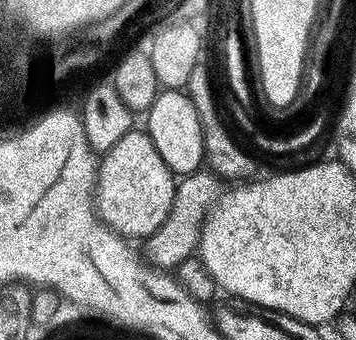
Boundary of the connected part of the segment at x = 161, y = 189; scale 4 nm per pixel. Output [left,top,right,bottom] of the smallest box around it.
[95,130,176,236]

